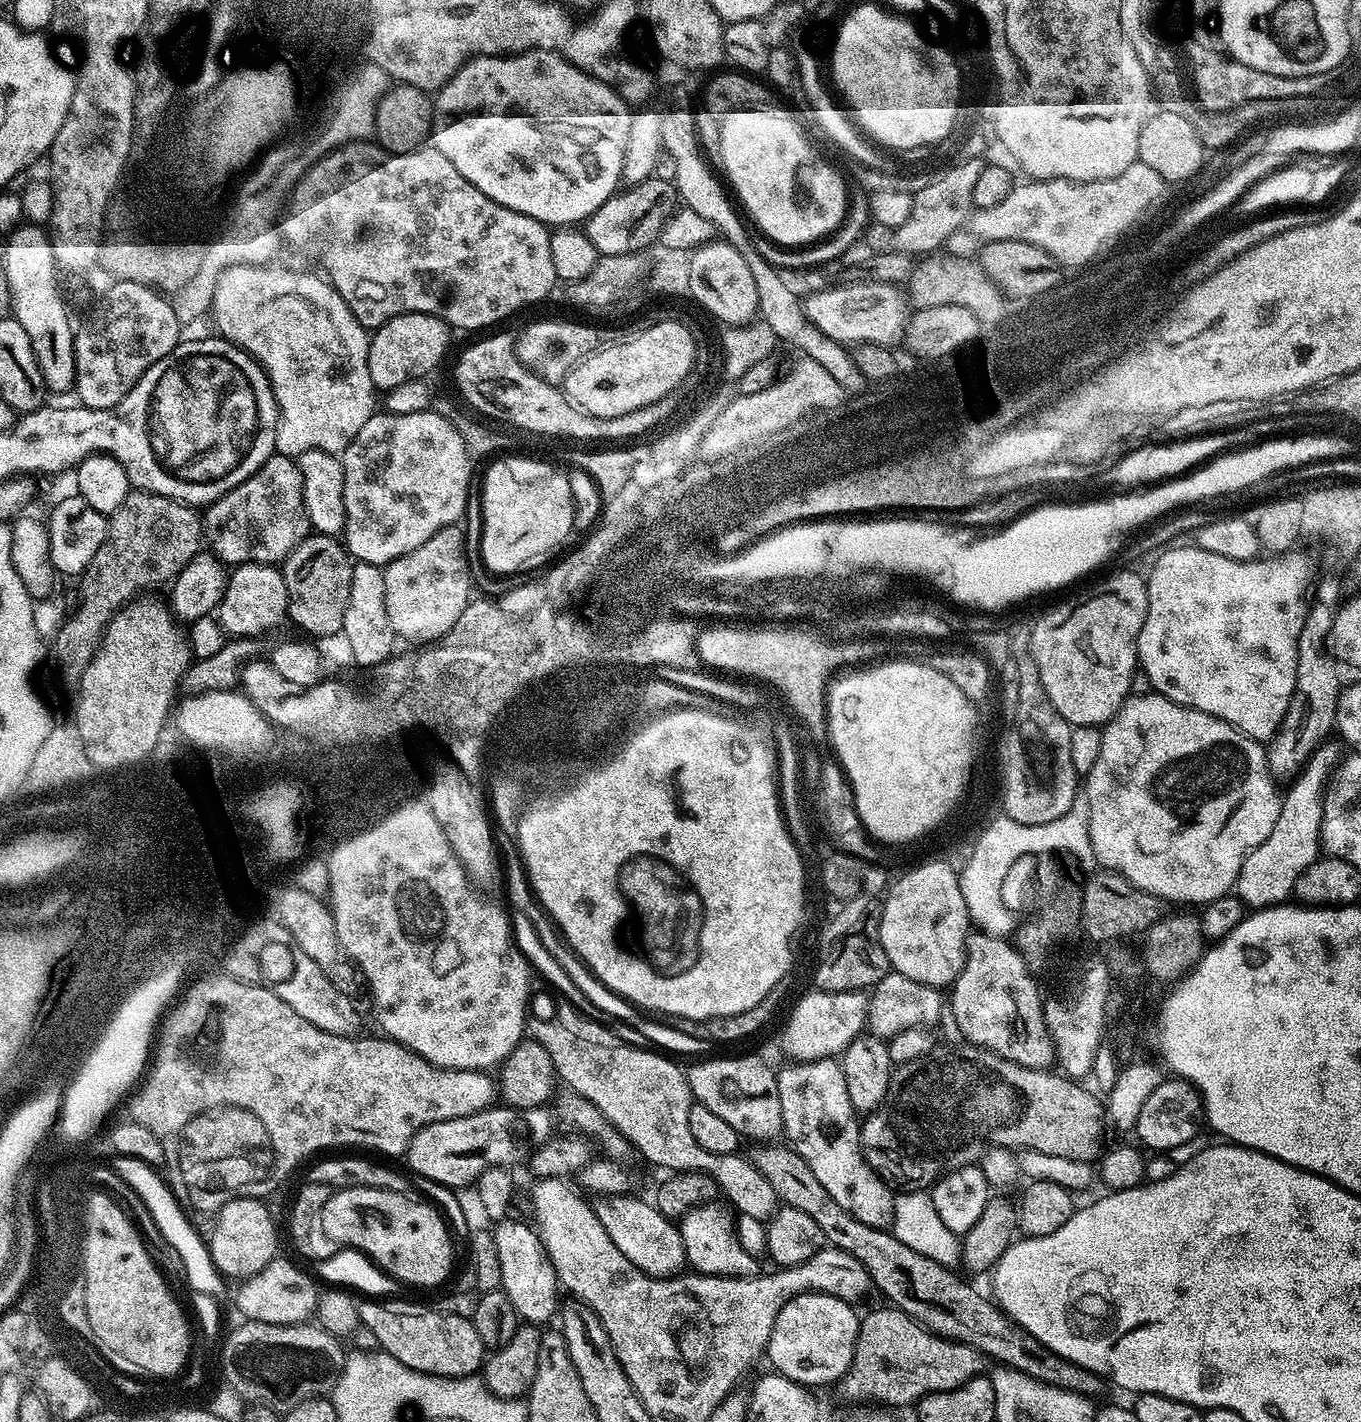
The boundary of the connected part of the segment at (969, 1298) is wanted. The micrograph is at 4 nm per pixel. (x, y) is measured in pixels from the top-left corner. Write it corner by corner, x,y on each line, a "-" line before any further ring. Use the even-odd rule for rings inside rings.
776,1146
757,1147
760,1149
757,1150
756,1156
754,1155
754,1163
756,1169
768,1179
770,1186
774,1186
777,1201
781,1205
797,1207
798,1210
802,1210
802,1212
814,1218
814,1222
824,1232
825,1241
831,1247
841,1248
846,1254
858,1258
858,1262
862,1262
862,1266
868,1272
871,1287
875,1291
877,1288
888,1299
885,1301
889,1305
895,1306
908,1316
912,1316
917,1323
923,1324
929,1331
948,1340
968,1344
978,1351
984,1352
984,1355
997,1365
1018,1370
1043,1384
1049,1384
1067,1392
1080,1392
1082,1388
1080,1380
1093,1379
1093,1372
1080,1368
1069,1360
1054,1354
1051,1350
1042,1346
1028,1332
1023,1332
1016,1327
1015,1323
1009,1320
987,1295
984,1297
978,1289
971,1288
966,1281
955,1276
949,1265
934,1262
934,1258
926,1258
926,1254
918,1254
918,1250
910,1250
910,1246
906,1246
906,1242
898,1242
898,1238
892,1235
891,1231
866,1226
862,1222
858,1222
858,1218
854,1218
846,1210
842,1210
842,1206
838,1206
838,1202
834,1202
834,1198
830,1198
830,1194
826,1194
822,1182
818,1182
818,1178
814,1178
814,1170
810,1170
810,1166
806,1166
806,1162
797,1152
791,1150
782,1152
772,1147

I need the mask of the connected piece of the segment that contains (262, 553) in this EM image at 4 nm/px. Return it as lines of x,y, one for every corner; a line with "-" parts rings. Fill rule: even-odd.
272,455
249,480
244,480
236,488
228,488
212,501
214,502
209,506
208,513
205,511
202,516
204,540
212,555
225,565
279,565
304,541
304,537
309,535
310,525
302,494
302,474
299,463
293,457

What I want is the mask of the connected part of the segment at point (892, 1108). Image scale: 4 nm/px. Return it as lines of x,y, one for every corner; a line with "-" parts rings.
959,1042
960,1044
944,1044
941,1043
939,1046
934,1047
930,1050
930,1054
926,1054
922,1058
918,1058
912,1062
912,1068
916,1068
916,1072
908,1072
908,1076
904,1076
904,1080
900,1080
900,1084
896,1084
896,1088
893,1088
890,1084
888,1086
888,1093
884,1096
884,1101
878,1105
874,1111
867,1113
863,1117
862,1123
860,1125
860,1150
864,1153
864,1159
868,1161
868,1165
875,1170
875,1172
880,1173
881,1177
885,1181
893,1182
892,1180
897,1180
898,1183
904,1184
900,1186
915,1186
917,1189
924,1190
929,1186
936,1183
937,1180
941,1179
945,1174
956,1171
957,1168
967,1168
973,1162
979,1161
982,1156
982,1150
987,1150
990,1148
1009,1148
1013,1150
1025,1150
1030,1151
1040,1151
1042,1154
1057,1155
1058,1158
1074,1159
1074,1160
1085,1160
1085,1161
1095,1161
1097,1157
1101,1155
1102,1149
1100,1150
1100,1139
1104,1136
1104,1128
1106,1129
1106,1117
1104,1114
1104,1104
1102,1103
1101,1097
1100,1100
1092,1092
1087,1092
1083,1088
1084,1084
1077,1082
1075,1079
1069,1079
1068,1076
1061,1074
1059,1071
1054,1070
1045,1070
1043,1068
1027,1068
1022,1066
1018,1062
1010,1062
1006,1058
1002,1058
998,1054
994,1054
990,1050
985,1048
979,1048
977,1044
970,1044
967,1042

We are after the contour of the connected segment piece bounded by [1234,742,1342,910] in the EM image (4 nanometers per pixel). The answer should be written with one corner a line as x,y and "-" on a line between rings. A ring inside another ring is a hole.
1332,743
1321,744
1305,761
1289,783
1293,784
1289,786
1288,792
1286,788
1283,793
1278,822
1274,822
1270,838
1266,838
1266,842
1262,842
1262,846
1258,846
1242,862
1234,892
1249,909
1259,910
1285,903
1295,893
1300,875
1321,855
1320,830
1323,826
1325,793
1330,784
1330,777
1342,760
1341,745

